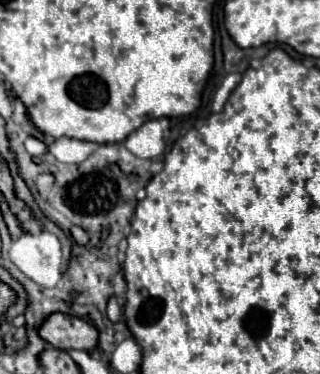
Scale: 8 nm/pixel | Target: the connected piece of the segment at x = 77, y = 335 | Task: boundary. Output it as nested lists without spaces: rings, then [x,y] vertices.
[[[50,313],[38,325],[38,335],[56,349],[90,351],[98,343],[98,331],[94,325],[66,313]]]

